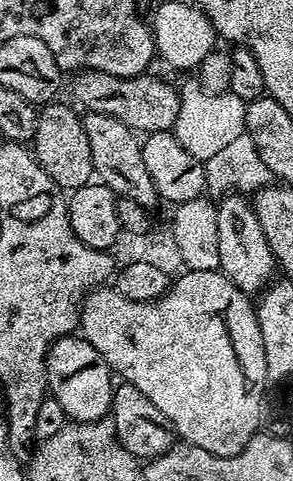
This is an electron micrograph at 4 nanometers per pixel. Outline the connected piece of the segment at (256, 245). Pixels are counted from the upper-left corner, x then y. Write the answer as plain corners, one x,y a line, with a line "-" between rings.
233,192
217,200
216,207
218,269
228,276
228,280
232,280
232,284
236,284
236,288
245,294
257,296
275,281
276,263
272,248
268,248
268,240
264,237
264,228
260,228
260,220
256,220
254,205
245,193

